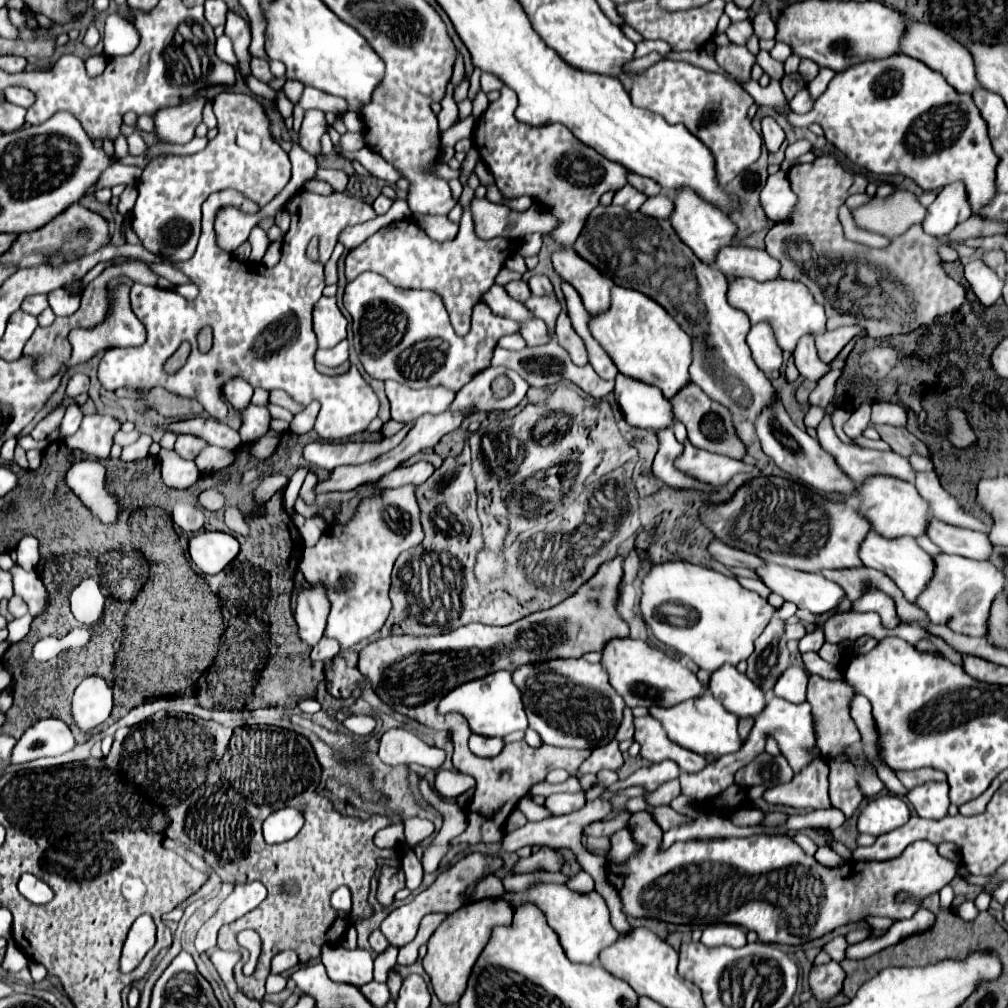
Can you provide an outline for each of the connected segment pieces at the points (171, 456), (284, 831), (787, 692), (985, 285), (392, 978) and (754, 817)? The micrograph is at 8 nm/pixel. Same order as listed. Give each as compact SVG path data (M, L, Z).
M162 450L158 454L158 460L162 466L162 480L168 488L184 490L194 486L196 480L200 478L194 462L180 458L174 450Z
M282 808L264 820L264 840L268 844L280 844L298 834L304 824L302 812L294 808Z
M792 666L778 678L774 694L786 698L788 702L802 704L806 700L806 684L808 684L808 674L802 668Z
M972 260L964 266L964 278L968 280L972 292L976 294L976 298L984 304L990 306L994 304L1000 296L1002 296L1002 286L1004 280L1000 280L996 276L996 272L992 272L986 264L982 264L980 260Z
M390 968L388 970L388 990L390 990L390 1000L392 1002L396 1002L396 996L398 996L398 990L400 990L400 986L402 986L402 976L394 970L394 968Z
M740 808L730 816L730 820L736 826L756 826L762 822L762 818L764 818L764 812L756 808Z

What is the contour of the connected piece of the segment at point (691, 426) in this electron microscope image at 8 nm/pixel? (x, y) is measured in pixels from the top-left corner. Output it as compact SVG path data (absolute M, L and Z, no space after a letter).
M688 384L684 386L680 392L676 392L676 396L672 396L668 400L672 404L672 412L676 412L676 418L686 426L688 430L688 440L696 446L696 448L704 448L708 452L716 452L716 454L724 454L730 458L742 458L742 454L746 452L744 444L738 440L736 430L732 426L732 414L728 412L728 408L724 408L720 402L708 398L696 384Z

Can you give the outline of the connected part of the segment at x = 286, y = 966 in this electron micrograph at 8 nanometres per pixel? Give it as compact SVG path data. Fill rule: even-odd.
M292 950L280 952L272 958L272 974L282 974L282 972L294 968L294 966L298 966L298 956Z

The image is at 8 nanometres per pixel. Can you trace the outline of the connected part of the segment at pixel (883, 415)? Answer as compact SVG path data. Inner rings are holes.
M874 402L872 404L872 424L890 424L906 426L906 408L892 402Z

